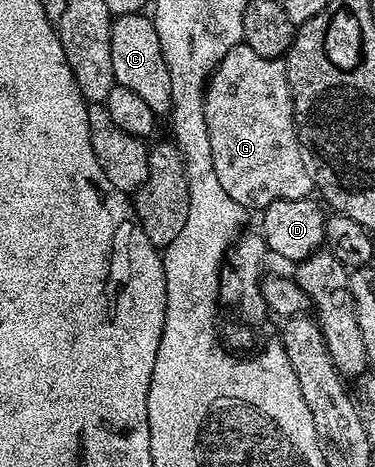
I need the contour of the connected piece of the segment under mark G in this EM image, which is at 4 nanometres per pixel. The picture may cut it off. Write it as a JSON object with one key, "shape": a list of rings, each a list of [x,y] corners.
{"shape":[[[244,42],[228,50],[206,85],[204,122],[208,122],[216,178],[242,208],[261,210],[284,198],[304,200],[315,191],[294,123],[285,59],[264,58]]]}

